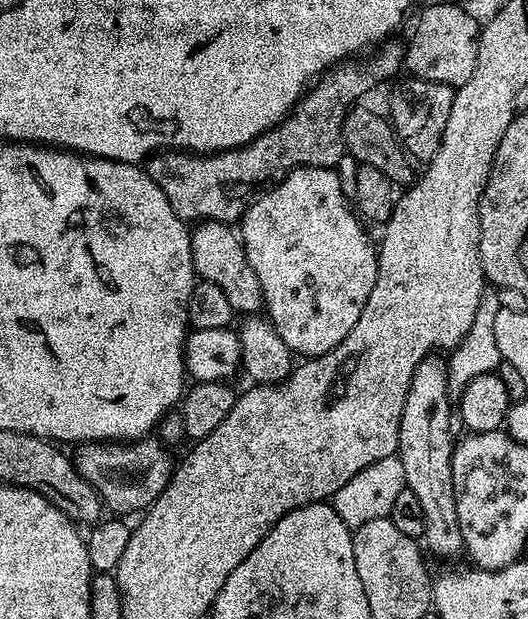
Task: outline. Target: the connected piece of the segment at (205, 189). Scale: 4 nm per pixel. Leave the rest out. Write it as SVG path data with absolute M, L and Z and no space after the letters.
M395 42L378 45L366 57L367 64L340 62L322 73L308 87L291 114L279 123L279 127L268 128L253 143L214 154L178 150L156 152L145 164L149 178L161 186L165 198L169 198L169 206L173 206L175 213L184 222L216 220L222 224L234 225L242 221L247 212L248 198L258 197L267 189L280 184L291 169L336 169L345 155L343 123L347 121L347 111L360 103L370 88L397 75L399 68L401 72L404 67L404 45L391 43Z

